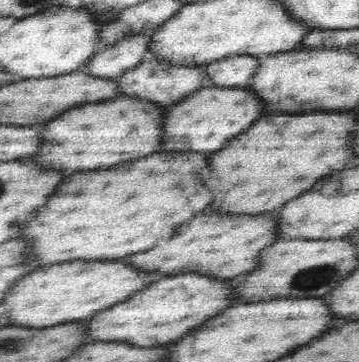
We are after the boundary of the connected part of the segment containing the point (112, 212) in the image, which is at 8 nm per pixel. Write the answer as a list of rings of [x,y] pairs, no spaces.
[[[161,151],[143,159],[121,162],[109,169],[79,171],[63,181],[65,185],[61,185],[59,191],[49,197],[49,203],[45,203],[39,209],[41,213],[33,217],[33,221],[27,221],[29,225],[17,237],[25,242],[23,258],[38,267],[65,263],[73,259],[121,260],[127,255],[155,247],[161,239],[171,239],[181,225],[195,219],[195,215],[205,213],[209,205],[215,201],[211,191],[203,185],[203,177],[209,175],[209,157],[211,153]]]

